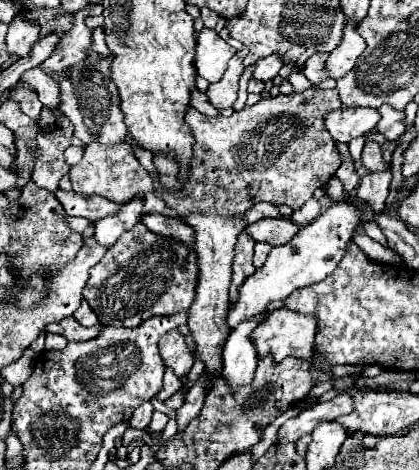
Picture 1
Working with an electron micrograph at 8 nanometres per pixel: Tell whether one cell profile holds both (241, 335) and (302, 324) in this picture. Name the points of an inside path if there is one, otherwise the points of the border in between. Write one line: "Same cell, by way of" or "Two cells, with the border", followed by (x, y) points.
Two cells, with the border (258, 358), (258, 353), (252, 340), (253, 331), (273, 311), (285, 308)

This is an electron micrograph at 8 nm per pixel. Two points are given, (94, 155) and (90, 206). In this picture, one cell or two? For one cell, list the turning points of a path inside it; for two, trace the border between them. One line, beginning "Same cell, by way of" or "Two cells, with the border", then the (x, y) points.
Two cells, with the border (73, 190), (81, 195), (101, 196), (105, 199), (108, 199), (110, 202), (119, 205)

